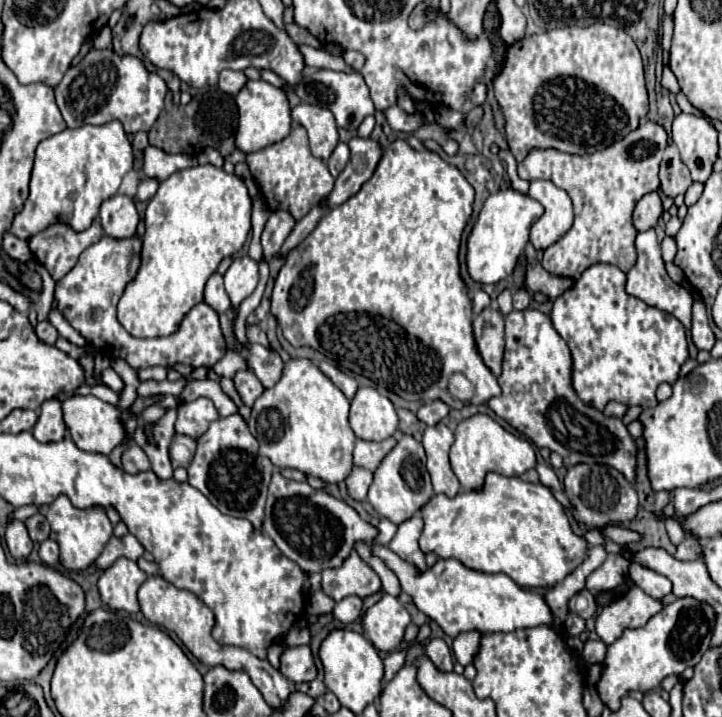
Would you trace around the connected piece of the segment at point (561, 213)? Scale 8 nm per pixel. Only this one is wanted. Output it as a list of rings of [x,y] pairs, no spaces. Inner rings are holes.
[[[533,180],[529,196],[545,208],[545,214],[531,226],[529,242],[535,250],[547,250],[573,226],[573,204],[565,190],[547,180]]]

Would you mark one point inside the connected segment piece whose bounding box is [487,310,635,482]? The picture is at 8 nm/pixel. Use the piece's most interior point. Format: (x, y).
(537, 398)

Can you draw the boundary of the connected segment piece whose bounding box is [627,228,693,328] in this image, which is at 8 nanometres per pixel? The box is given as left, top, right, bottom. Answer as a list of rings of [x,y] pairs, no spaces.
[[[655,228],[639,232],[635,246],[637,246],[639,258],[637,258],[637,264],[627,272],[627,292],[655,308],[661,308],[661,310],[673,314],[685,328],[691,328],[691,306],[693,306],[691,292],[687,292],[677,282],[673,282],[669,278],[669,274],[665,272],[665,264],[661,258],[661,248],[659,248],[659,240],[655,236]]]

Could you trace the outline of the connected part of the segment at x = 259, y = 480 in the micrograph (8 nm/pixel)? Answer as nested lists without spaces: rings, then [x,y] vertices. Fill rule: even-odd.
[[[239,412],[227,418],[219,418],[209,426],[207,434],[203,434],[203,438],[199,438],[197,442],[199,444],[195,458],[187,468],[189,472],[187,482],[199,492],[203,492],[209,500],[213,500],[213,504],[223,514],[247,518],[257,530],[261,530],[263,508],[267,500],[267,486],[271,480],[273,464],[269,458],[259,456],[257,460],[257,450],[251,450],[251,432],[247,428],[245,418]],[[243,452],[247,452],[247,458],[243,458]]]

